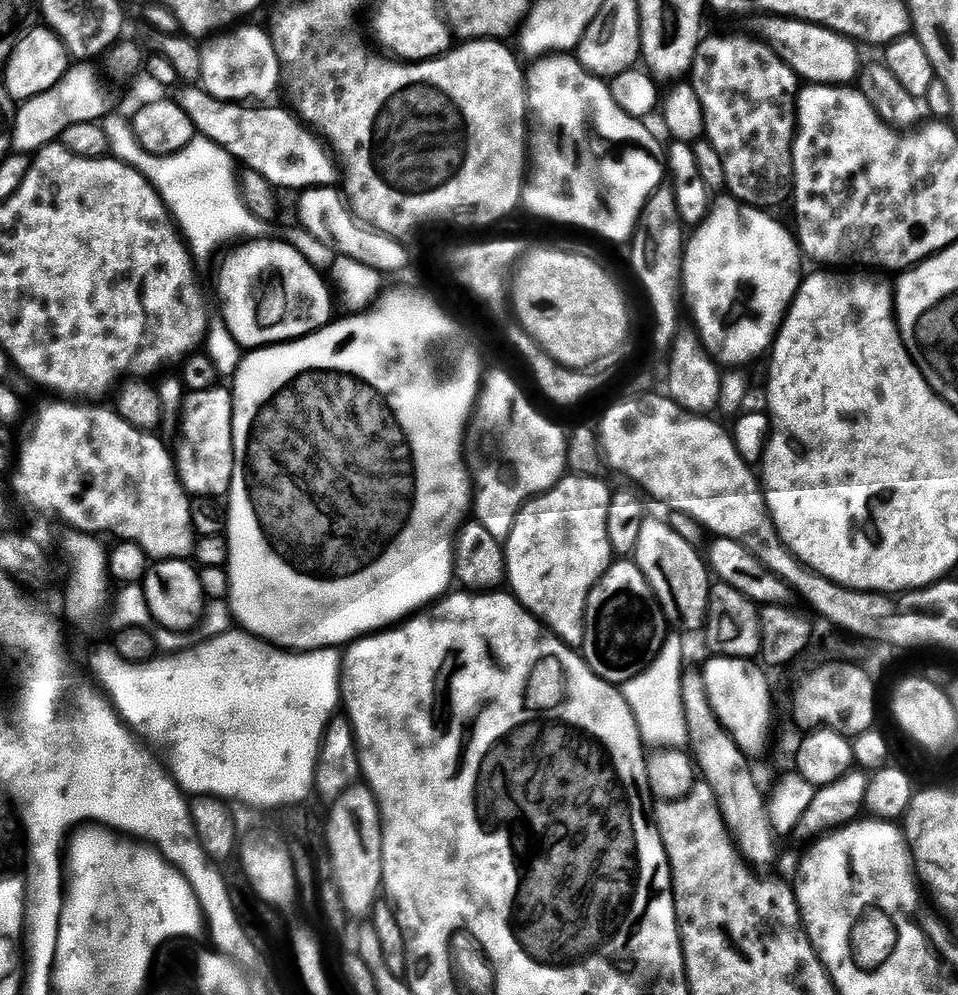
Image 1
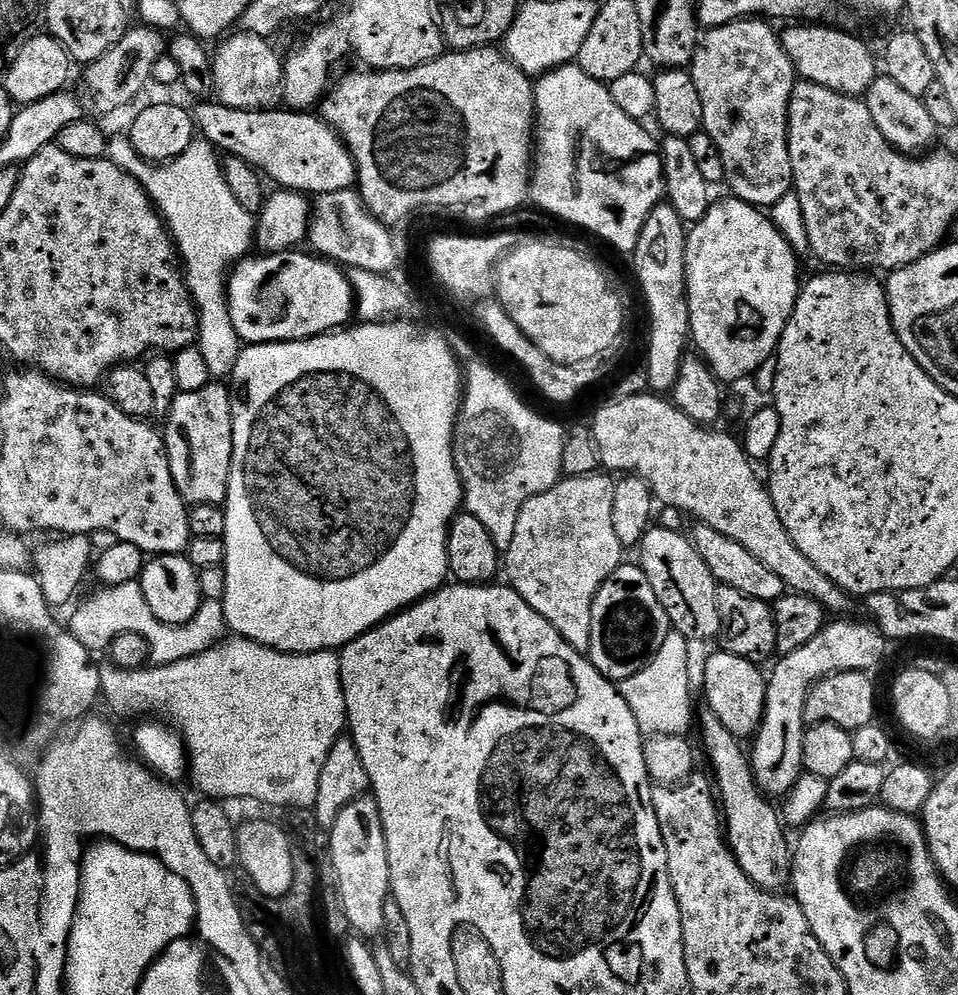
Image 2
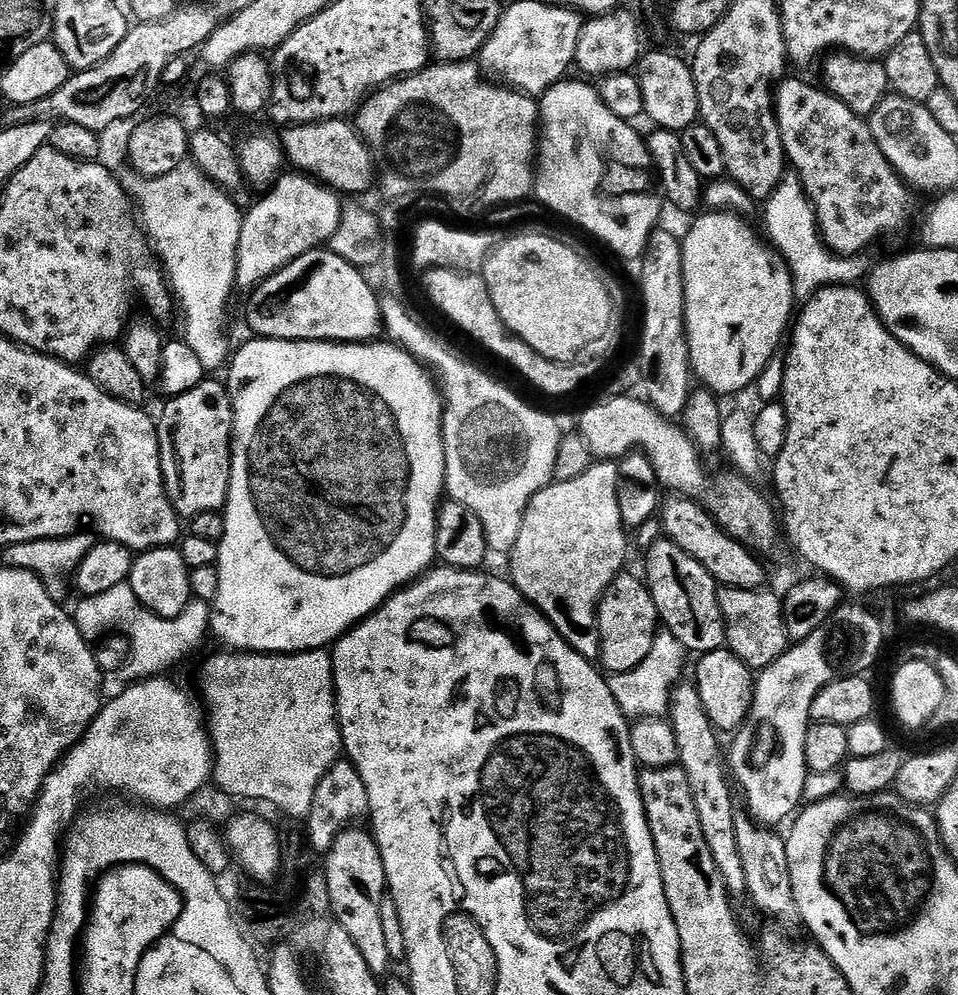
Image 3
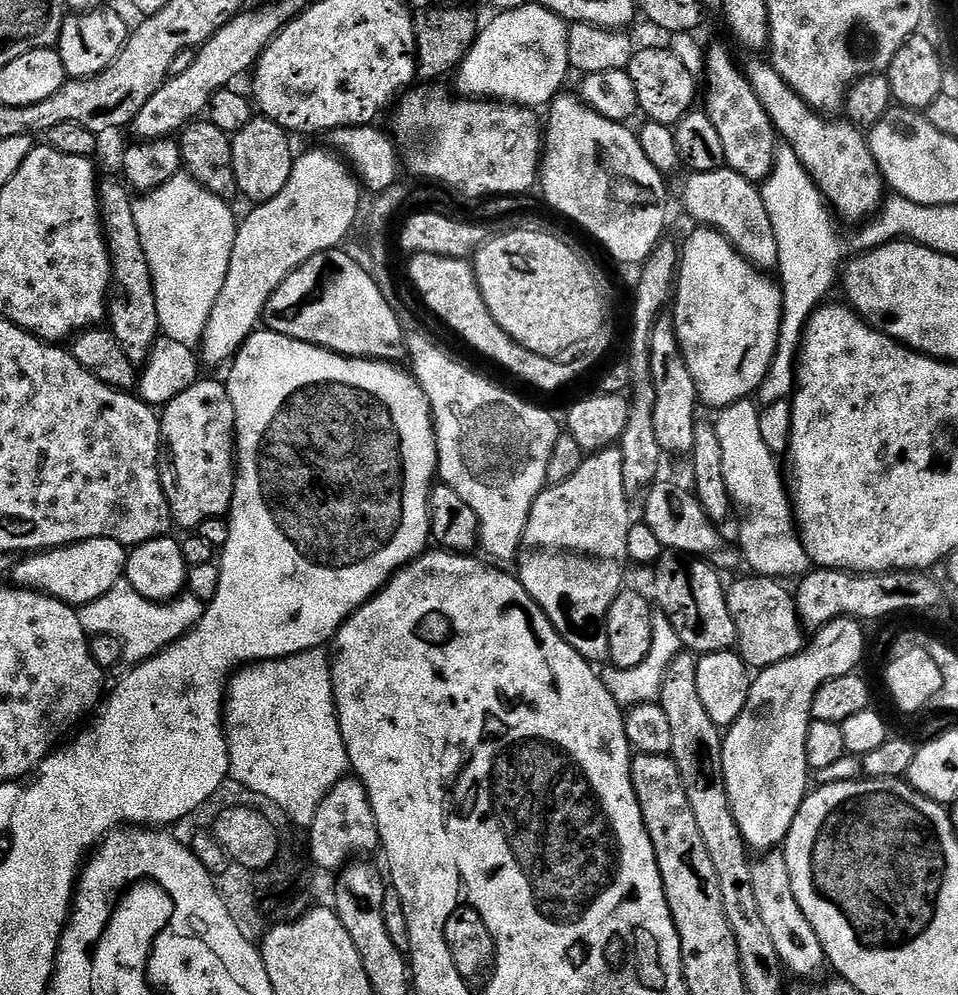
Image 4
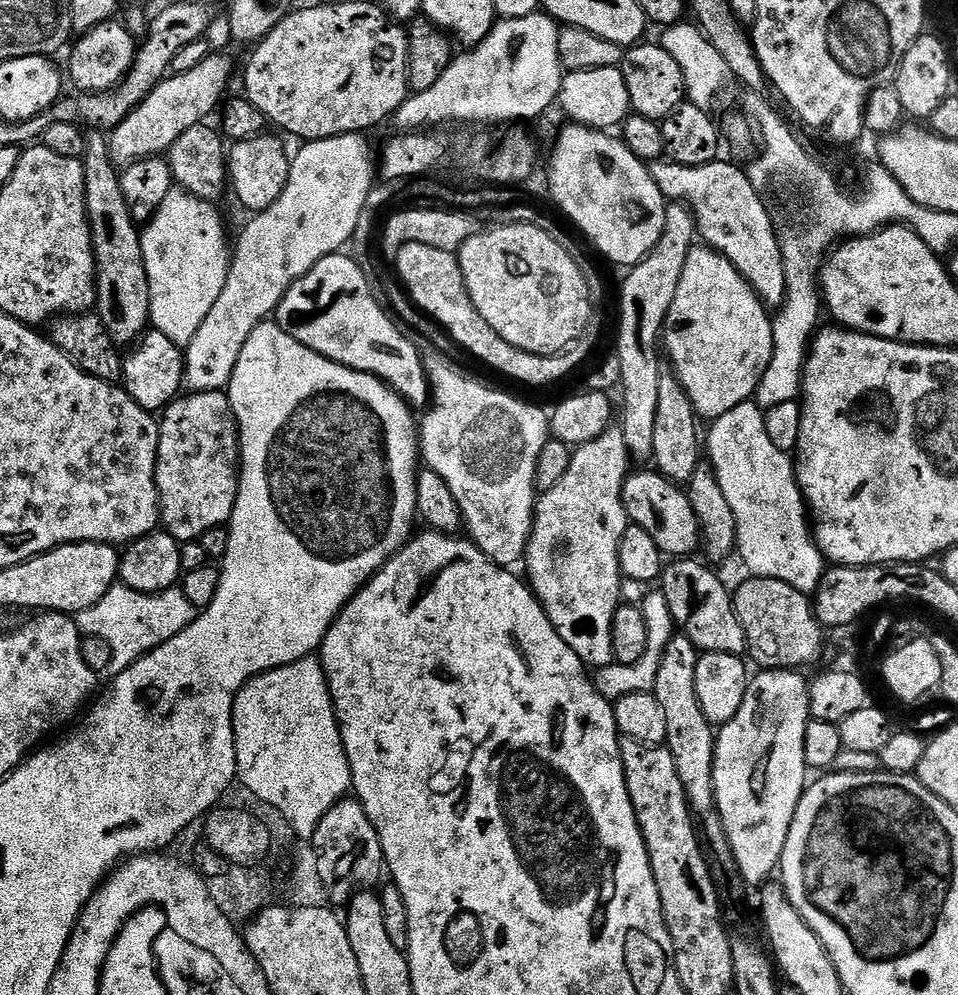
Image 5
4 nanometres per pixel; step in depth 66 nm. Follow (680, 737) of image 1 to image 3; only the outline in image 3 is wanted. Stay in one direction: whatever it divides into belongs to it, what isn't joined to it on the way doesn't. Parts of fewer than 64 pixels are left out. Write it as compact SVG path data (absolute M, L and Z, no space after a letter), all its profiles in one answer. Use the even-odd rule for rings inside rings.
M662 630L654 638L654 650L646 654L646 662L642 666L634 666L629 672L618 672L607 677L610 694L614 694L614 702L629 718L664 718L668 716L668 706L672 701L672 690L681 683L684 672L684 656L686 649L674 634Z

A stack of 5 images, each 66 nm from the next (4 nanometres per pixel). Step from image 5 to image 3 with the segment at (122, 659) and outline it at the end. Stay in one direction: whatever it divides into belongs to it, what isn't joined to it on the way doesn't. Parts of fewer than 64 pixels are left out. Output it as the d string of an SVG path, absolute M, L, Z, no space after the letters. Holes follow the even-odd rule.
M125 582L106 590L106 594L94 594L93 596L84 596L81 604L74 608L74 619L78 630L83 634L84 639L89 642L99 641L109 634L119 634L125 636L132 647L132 657L124 667L123 675L129 676L129 681L147 680L153 676L162 676L171 673L171 668L175 664L180 664L187 658L191 652L196 652L204 644L204 639L209 639L212 626L213 605L206 600L193 598L174 618L162 618L148 609L143 602L134 594L131 583Z

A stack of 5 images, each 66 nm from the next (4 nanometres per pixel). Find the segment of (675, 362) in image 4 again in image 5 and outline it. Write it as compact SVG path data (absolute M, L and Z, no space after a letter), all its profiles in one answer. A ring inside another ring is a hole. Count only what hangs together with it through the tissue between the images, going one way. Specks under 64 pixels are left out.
M661 371L658 382L658 418L654 418L654 446L651 459L660 475L673 482L686 482L702 463L702 432L696 429L698 417L686 390L671 371Z

